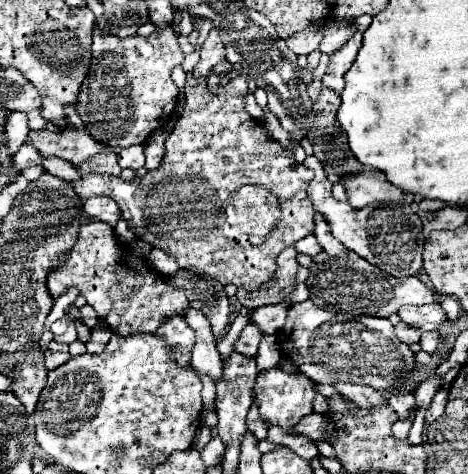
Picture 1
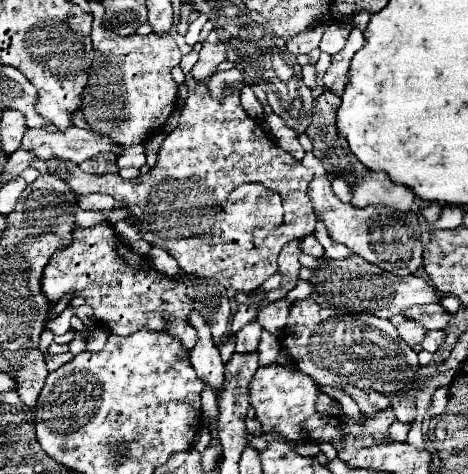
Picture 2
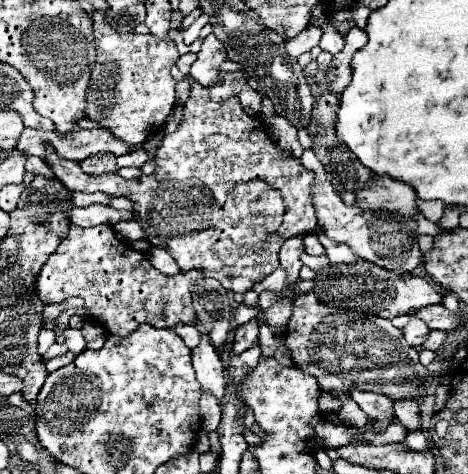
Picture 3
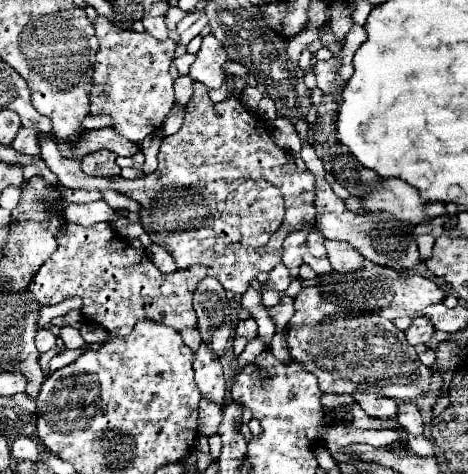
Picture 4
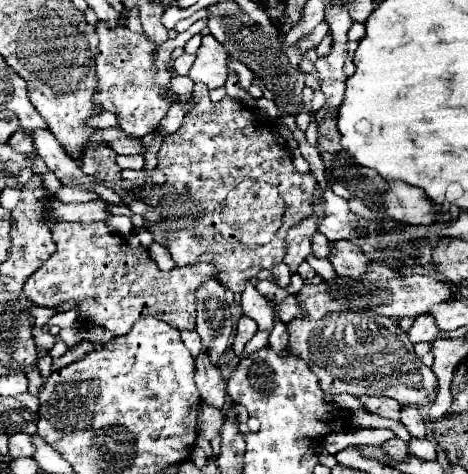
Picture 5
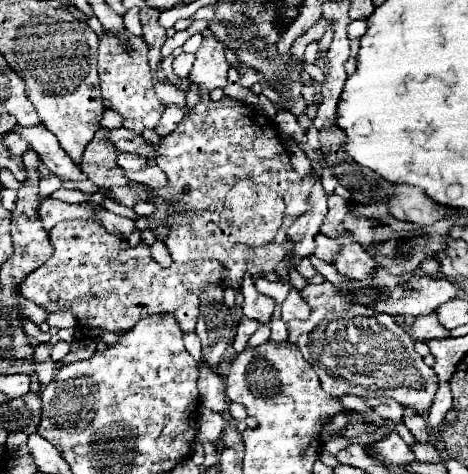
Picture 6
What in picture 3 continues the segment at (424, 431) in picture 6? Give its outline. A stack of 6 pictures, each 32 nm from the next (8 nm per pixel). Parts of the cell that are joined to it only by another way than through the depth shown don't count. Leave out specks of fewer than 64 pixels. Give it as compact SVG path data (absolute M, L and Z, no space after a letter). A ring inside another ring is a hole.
M396 400L396 422L400 422L406 430L420 430L420 412L414 400Z

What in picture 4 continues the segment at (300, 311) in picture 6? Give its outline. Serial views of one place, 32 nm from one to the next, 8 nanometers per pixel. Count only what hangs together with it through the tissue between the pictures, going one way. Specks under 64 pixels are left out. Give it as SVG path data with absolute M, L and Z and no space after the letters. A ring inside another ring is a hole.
M284 296L274 308L270 308L270 316L272 316L274 324L282 326L282 328L288 326L288 320L294 316L294 312L296 312L294 298L290 298L290 296Z

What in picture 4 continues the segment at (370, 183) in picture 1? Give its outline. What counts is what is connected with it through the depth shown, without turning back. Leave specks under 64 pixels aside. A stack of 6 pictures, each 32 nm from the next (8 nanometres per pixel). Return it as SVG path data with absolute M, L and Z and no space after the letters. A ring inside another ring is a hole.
M384 180L384 188L370 192L362 202L366 210L382 210L396 220L410 224L430 222L426 216L426 206L420 200L420 192L402 180Z

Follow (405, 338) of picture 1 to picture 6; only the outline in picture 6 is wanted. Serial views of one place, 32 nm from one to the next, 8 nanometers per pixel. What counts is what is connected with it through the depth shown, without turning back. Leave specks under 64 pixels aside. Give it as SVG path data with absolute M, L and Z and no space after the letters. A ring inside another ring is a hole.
M428 314L428 316L420 316L414 322L414 332L412 338L414 340L428 340L428 338L448 338L450 330L444 328L438 322L436 314Z

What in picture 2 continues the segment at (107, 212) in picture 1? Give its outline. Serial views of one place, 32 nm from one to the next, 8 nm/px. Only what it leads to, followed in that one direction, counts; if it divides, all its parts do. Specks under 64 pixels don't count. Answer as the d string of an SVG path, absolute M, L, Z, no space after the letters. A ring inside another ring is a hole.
M78 194L76 196L76 204L84 210L114 210L114 198L108 196L108 194L88 194L88 196L82 196Z

